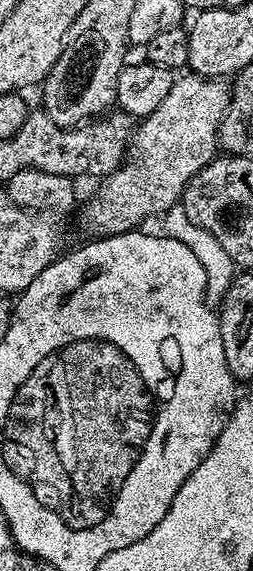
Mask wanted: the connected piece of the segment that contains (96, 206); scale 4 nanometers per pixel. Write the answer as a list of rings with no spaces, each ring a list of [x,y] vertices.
[[[184,74],[181,78],[173,79],[170,94],[166,94],[162,106],[154,110],[154,114],[143,117],[135,125],[132,138],[128,141],[128,154],[124,157],[123,164],[113,170],[108,176],[99,181],[96,196],[88,200],[84,209],[81,207],[80,228],[85,232],[85,237],[99,238],[102,236],[117,236],[123,232],[139,229],[143,220],[151,216],[159,217],[171,208],[181,203],[184,188],[218,155],[218,141],[220,138],[220,123],[228,113],[232,101],[229,85],[223,79],[210,76]]]

